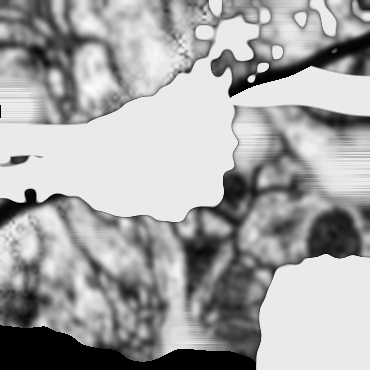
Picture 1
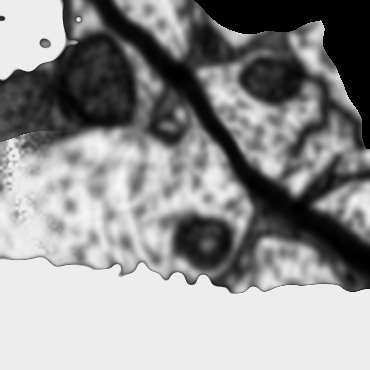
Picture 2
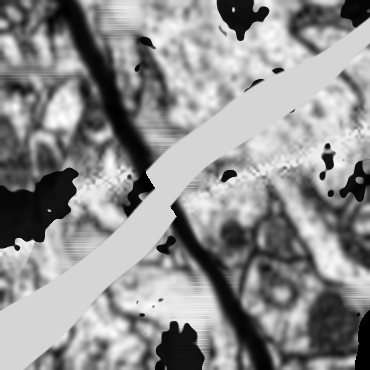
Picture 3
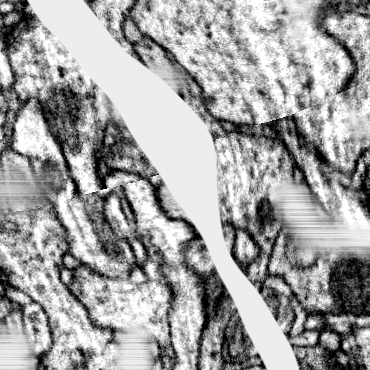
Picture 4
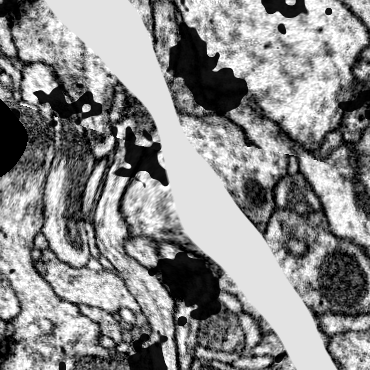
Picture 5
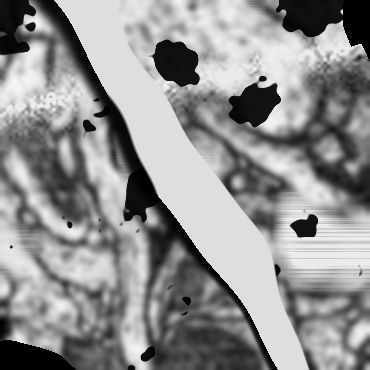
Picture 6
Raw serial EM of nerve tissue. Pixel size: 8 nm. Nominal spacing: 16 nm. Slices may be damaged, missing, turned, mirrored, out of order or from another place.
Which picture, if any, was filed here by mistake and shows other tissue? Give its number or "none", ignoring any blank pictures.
2

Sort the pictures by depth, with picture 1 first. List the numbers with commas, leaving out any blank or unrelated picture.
1, 6, 5, 3, 4

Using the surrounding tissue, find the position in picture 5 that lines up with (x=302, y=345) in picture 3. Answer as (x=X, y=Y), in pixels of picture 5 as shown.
(x=313, y=300)

